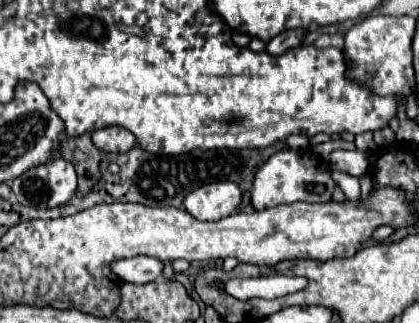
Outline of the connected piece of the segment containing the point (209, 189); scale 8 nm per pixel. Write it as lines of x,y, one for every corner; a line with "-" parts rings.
233,182
205,184
189,192
183,200
185,210
197,220
221,220
229,216
241,202
241,190

